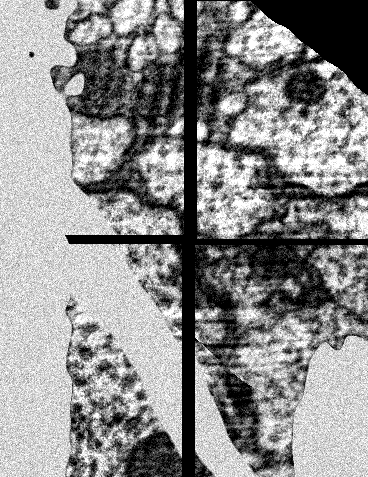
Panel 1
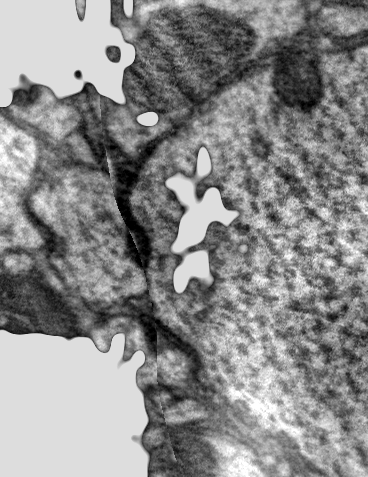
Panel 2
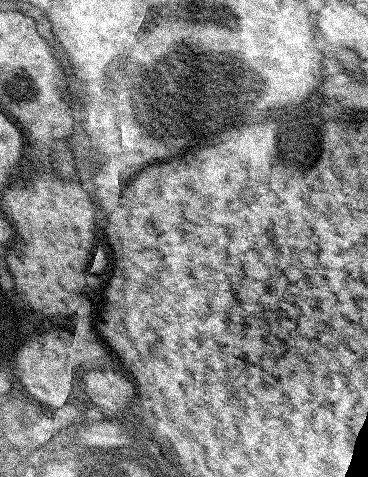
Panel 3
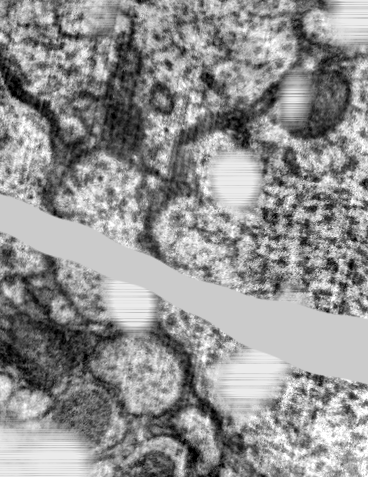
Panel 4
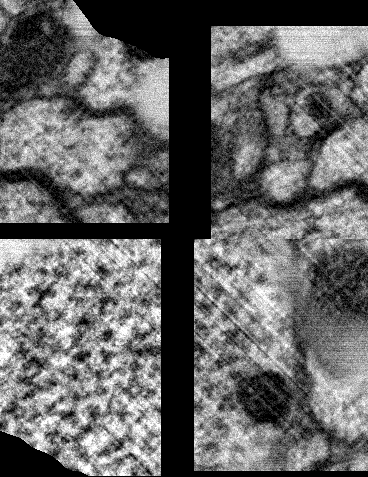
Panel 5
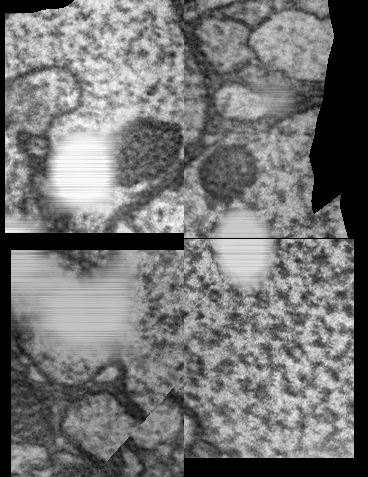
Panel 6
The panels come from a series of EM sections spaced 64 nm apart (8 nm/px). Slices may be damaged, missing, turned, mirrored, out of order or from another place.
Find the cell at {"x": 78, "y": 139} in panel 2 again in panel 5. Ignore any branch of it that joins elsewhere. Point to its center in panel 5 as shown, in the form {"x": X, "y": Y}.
{"x": 143, "y": 178}

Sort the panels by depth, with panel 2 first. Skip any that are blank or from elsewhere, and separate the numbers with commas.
2, 3, 5, 6, 4, 1

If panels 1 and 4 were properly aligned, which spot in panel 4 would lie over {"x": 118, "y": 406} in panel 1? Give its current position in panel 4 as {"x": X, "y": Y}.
{"x": 285, "y": 185}

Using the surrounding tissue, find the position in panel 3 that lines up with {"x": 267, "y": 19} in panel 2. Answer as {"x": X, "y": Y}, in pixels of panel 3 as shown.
{"x": 284, "y": 72}

